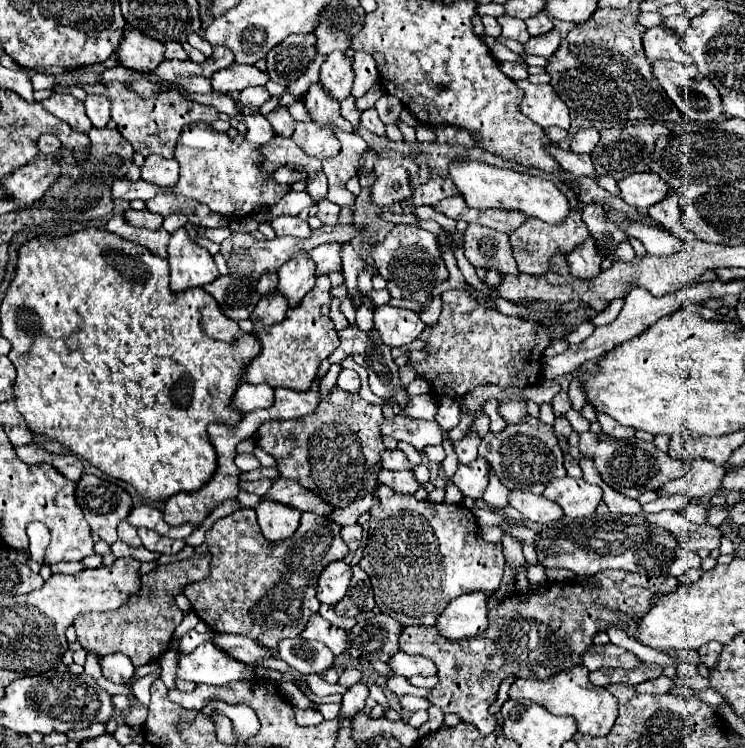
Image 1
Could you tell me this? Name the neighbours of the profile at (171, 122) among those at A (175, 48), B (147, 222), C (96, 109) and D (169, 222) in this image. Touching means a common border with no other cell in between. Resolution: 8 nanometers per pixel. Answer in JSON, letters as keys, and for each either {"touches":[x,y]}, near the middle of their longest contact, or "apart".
{"A":"apart","B":"apart","C":{"touches":[104,97]},"D":"apart"}

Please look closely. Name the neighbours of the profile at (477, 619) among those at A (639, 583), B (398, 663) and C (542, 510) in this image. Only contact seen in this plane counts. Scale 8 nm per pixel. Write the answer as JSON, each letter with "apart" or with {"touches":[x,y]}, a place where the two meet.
{"A":{"touches":[458,639]},"B":"apart","C":"apart"}

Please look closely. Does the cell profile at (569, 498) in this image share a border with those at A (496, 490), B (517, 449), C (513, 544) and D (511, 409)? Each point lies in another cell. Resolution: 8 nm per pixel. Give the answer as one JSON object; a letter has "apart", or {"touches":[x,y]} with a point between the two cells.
{"A":"apart","B":{"touches":[551,481]},"C":"apart","D":"apart"}

